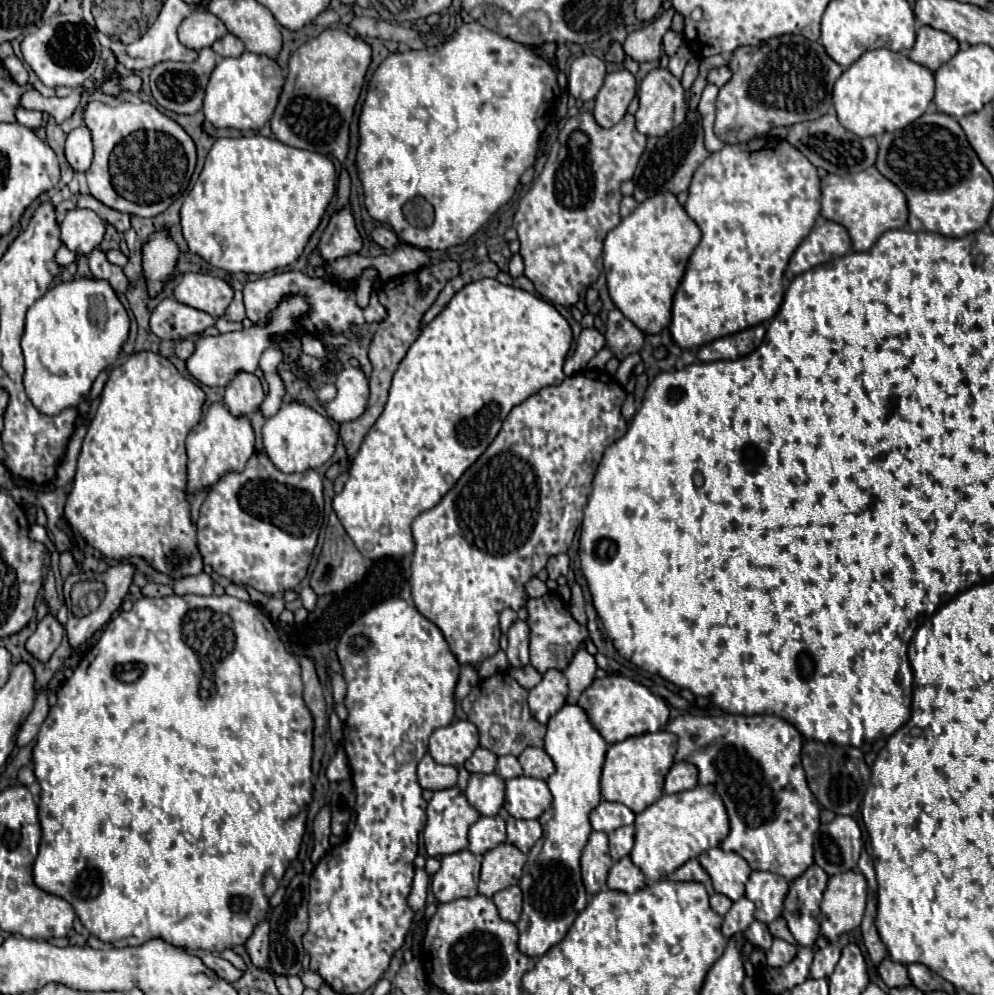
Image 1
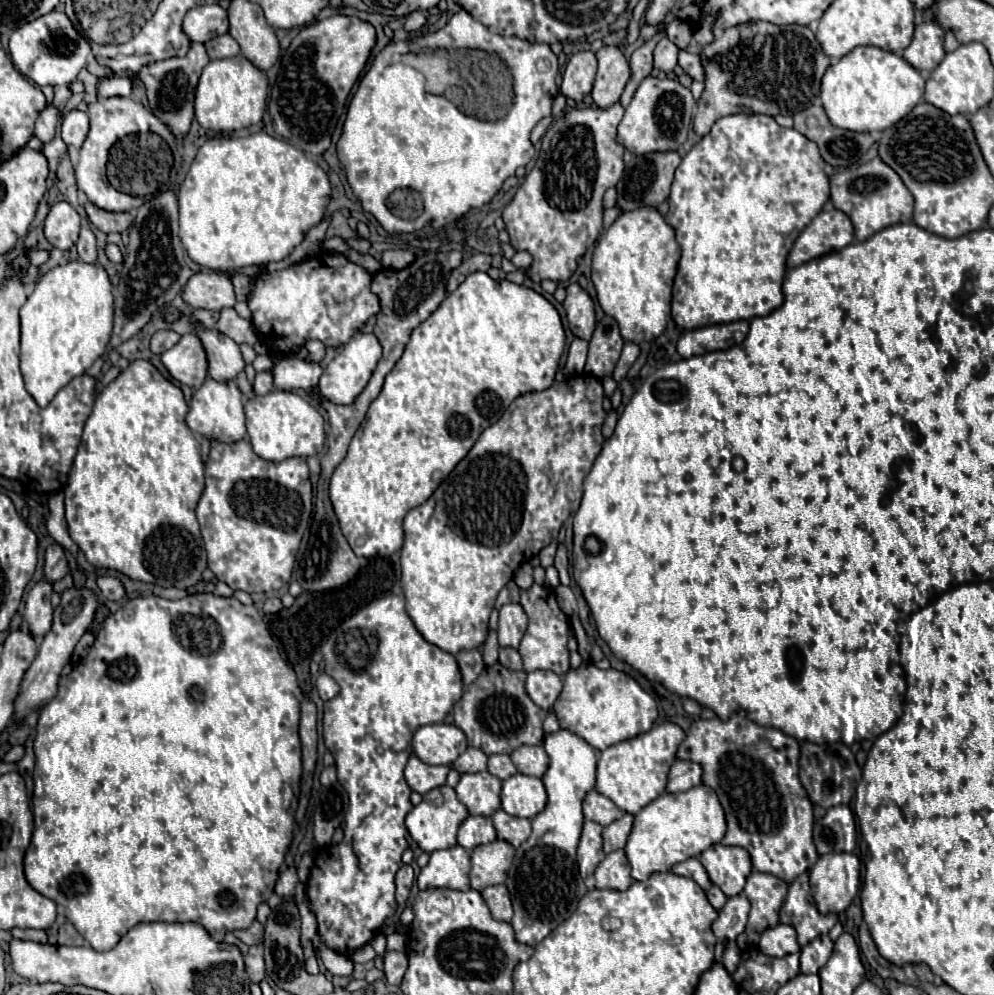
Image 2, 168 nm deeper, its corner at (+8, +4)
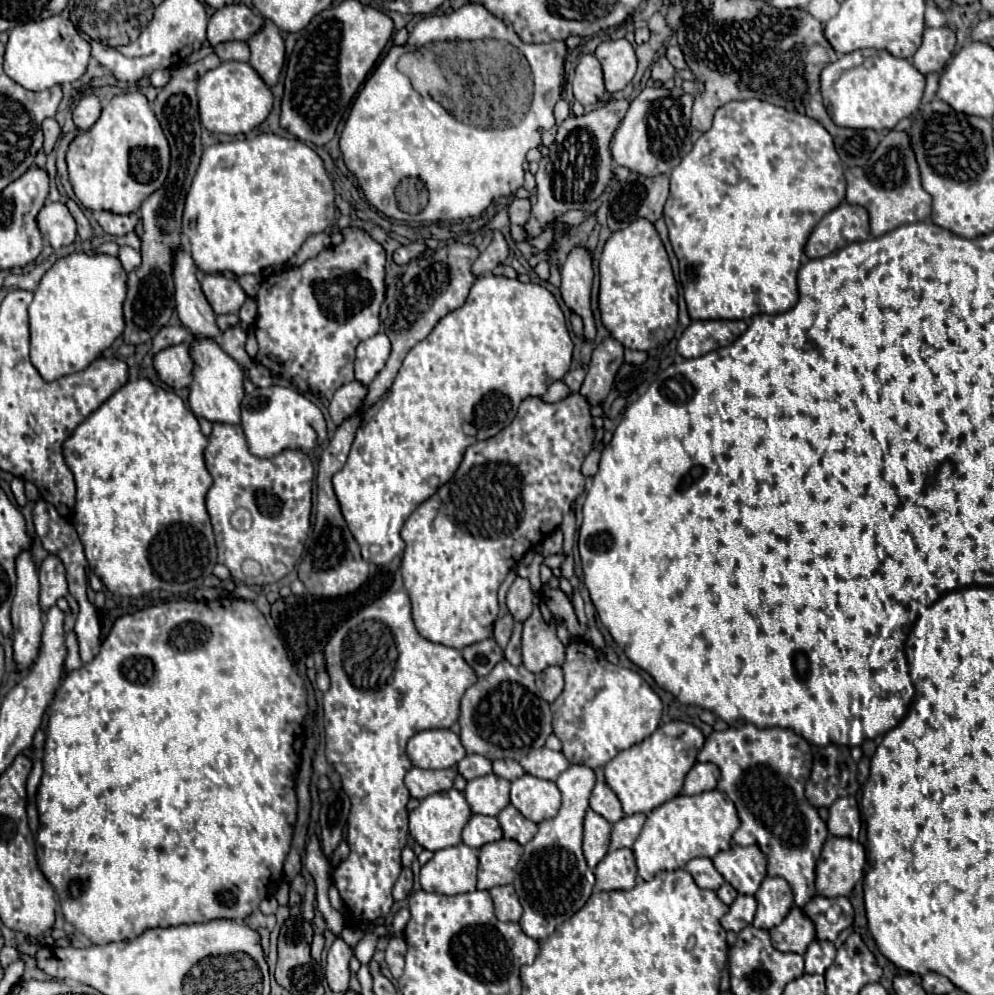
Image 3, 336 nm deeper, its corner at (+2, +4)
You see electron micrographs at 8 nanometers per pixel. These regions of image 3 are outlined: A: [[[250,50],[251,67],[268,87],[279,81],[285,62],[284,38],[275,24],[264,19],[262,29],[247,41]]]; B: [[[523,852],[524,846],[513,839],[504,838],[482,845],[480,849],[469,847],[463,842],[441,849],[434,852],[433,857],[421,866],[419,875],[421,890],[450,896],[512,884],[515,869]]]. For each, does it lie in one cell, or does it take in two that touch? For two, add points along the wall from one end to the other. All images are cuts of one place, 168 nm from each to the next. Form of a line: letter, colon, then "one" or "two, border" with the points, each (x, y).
A: one
B: two, border (480, 849), (477, 857), (476, 889)

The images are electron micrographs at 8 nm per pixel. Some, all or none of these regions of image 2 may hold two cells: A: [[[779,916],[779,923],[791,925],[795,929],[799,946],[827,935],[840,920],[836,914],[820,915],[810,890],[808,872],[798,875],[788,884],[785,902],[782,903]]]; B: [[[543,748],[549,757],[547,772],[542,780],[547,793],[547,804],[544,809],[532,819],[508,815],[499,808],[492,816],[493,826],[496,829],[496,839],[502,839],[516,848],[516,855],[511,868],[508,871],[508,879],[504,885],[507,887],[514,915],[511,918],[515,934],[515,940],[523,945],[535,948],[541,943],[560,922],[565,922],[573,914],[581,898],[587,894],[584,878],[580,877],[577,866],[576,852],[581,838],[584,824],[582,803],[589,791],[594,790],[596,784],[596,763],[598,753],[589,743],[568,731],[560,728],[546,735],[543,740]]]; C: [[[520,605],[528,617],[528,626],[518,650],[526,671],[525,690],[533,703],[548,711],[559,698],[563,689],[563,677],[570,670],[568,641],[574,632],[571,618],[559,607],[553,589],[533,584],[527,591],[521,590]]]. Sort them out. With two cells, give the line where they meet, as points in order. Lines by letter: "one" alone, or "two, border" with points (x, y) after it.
A: one
B: two, border (531, 819), (530, 835), (516, 848)
C: two, border (526, 673), (531, 670), (547, 669), (562, 677)

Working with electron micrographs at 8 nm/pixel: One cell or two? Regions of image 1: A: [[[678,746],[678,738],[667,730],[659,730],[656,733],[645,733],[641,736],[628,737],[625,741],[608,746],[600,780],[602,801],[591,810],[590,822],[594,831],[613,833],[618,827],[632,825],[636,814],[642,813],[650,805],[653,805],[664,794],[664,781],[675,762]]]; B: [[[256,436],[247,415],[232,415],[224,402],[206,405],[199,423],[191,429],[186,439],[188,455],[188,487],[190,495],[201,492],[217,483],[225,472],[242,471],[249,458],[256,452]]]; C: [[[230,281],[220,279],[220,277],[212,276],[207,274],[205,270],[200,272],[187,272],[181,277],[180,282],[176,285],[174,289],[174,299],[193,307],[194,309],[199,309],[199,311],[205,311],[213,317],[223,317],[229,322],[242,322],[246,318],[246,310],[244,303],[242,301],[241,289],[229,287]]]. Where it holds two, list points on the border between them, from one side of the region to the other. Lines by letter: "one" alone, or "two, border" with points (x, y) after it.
A: two, border (602, 798), (621, 802), (635, 814)
B: one
C: two, border (235, 289), (233, 298), (222, 316)

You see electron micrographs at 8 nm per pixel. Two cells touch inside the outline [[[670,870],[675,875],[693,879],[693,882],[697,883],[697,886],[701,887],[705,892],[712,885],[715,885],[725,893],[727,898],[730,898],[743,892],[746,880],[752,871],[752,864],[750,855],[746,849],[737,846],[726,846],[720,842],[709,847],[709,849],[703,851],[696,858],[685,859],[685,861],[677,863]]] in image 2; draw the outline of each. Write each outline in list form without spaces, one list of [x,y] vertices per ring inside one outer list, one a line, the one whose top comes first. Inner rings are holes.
[[[720,842],[703,851],[697,858],[707,870],[711,884],[719,887],[727,898],[735,897],[735,895],[743,892],[746,880],[752,871],[751,858],[746,849],[737,846],[726,846]]]
[[[697,857],[685,859],[685,861],[677,863],[670,870],[672,873],[675,873],[675,875],[693,879],[693,882],[697,883],[697,886],[701,887],[705,892],[712,886],[707,870],[701,865]]]

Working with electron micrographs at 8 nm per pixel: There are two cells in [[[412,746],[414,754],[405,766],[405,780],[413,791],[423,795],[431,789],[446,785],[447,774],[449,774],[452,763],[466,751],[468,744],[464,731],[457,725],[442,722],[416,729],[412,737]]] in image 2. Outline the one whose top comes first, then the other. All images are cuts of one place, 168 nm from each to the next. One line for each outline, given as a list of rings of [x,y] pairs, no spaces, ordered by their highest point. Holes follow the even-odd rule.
[[[435,723],[416,729],[412,737],[414,755],[427,765],[448,765],[467,749],[464,731],[457,725]]]
[[[413,754],[405,766],[405,780],[413,791],[423,795],[446,785],[450,768],[448,765],[427,765]]]

